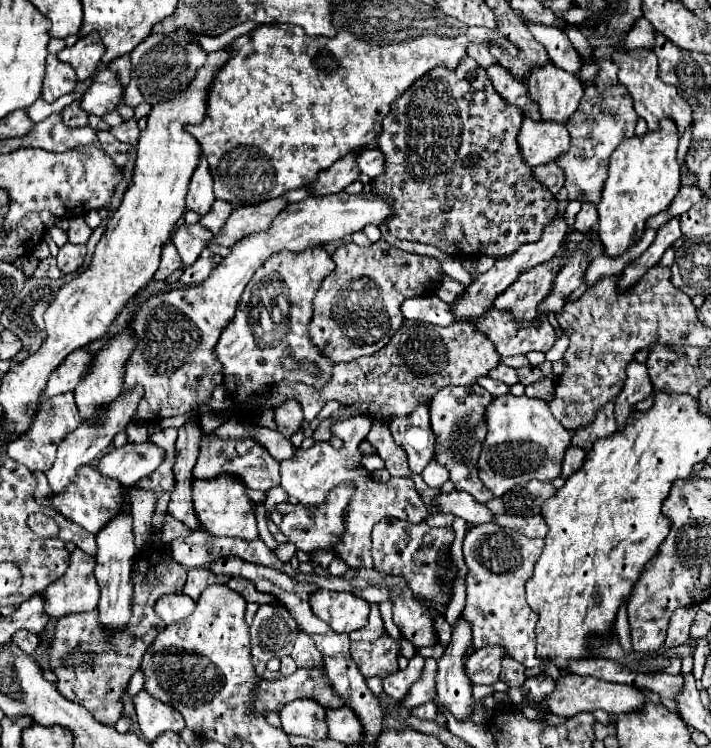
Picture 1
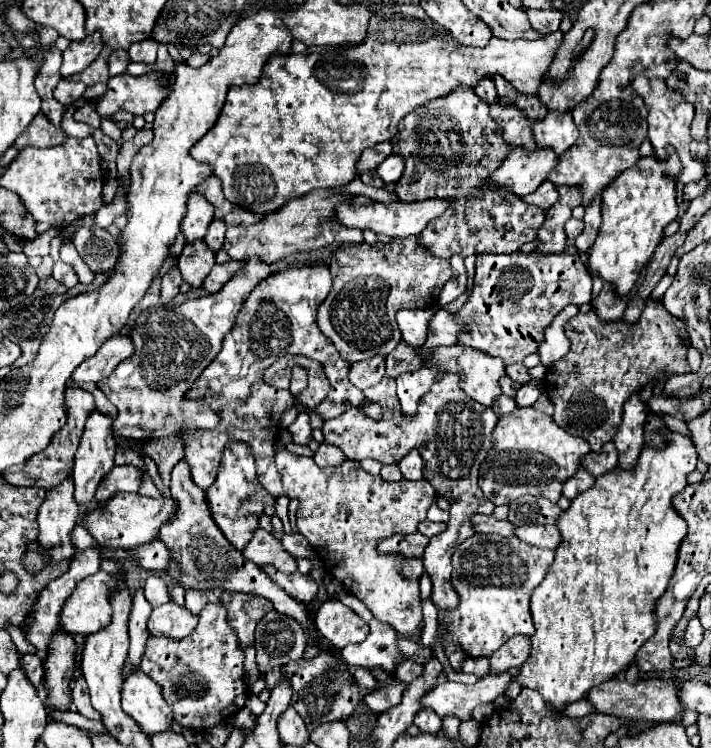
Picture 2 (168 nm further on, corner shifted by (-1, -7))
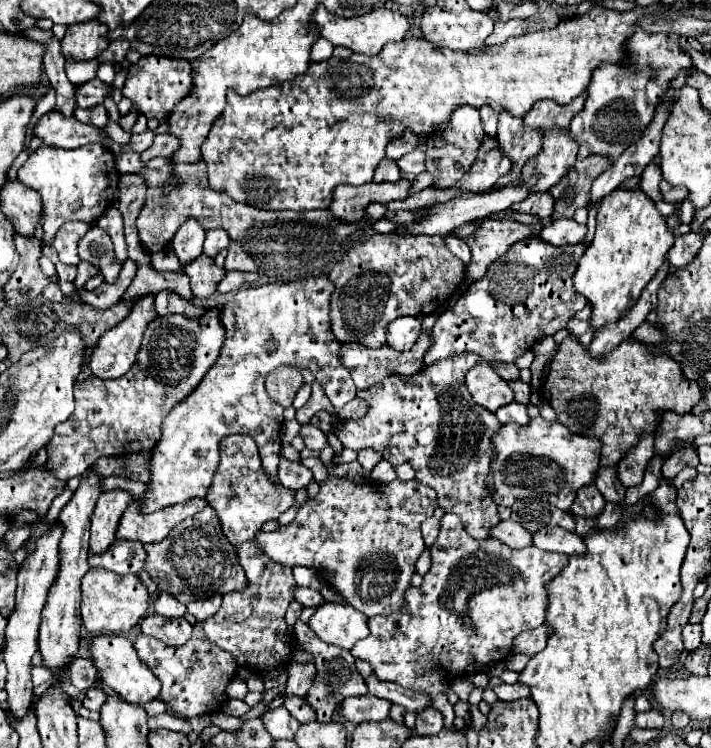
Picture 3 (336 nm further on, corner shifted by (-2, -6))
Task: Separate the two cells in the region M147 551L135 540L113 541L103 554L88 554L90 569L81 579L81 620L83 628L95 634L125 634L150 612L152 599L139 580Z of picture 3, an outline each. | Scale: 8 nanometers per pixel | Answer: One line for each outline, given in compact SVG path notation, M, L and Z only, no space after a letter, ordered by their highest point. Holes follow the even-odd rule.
M135 540L113 541L103 554L88 554L90 568L102 568L120 575L139 575L144 568L147 551Z
M90 568L81 579L83 628L95 634L125 634L150 612L152 599L137 575L120 575L102 568Z

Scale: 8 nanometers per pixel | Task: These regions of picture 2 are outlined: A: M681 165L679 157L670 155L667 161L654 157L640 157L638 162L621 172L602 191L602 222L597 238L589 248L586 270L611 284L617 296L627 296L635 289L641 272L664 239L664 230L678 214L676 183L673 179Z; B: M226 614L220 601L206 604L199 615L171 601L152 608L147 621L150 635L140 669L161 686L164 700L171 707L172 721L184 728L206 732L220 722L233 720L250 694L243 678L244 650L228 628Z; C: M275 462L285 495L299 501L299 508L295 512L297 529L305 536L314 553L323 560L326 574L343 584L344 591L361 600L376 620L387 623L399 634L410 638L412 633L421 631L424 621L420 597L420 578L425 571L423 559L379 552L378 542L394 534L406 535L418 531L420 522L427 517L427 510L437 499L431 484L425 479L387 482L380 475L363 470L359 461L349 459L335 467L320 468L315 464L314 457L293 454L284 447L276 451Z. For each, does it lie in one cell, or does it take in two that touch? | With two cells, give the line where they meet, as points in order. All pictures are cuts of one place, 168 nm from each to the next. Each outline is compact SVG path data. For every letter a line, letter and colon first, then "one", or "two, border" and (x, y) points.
A: one
B: two, border (198, 615), (196, 626), (185, 637), (175, 639), (166, 636), (150, 635)
C: one

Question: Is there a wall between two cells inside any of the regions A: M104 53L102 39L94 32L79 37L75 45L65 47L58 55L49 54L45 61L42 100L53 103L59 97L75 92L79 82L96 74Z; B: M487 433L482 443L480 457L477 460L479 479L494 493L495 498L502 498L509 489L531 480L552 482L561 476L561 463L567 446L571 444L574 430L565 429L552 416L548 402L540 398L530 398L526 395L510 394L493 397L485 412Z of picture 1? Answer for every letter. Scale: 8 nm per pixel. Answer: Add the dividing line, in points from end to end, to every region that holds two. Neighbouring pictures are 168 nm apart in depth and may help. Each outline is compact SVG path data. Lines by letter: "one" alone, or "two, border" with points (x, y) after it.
A: two, border (57, 55), (60, 60), (68, 63), (73, 68), (75, 77), (79, 81)
B: one

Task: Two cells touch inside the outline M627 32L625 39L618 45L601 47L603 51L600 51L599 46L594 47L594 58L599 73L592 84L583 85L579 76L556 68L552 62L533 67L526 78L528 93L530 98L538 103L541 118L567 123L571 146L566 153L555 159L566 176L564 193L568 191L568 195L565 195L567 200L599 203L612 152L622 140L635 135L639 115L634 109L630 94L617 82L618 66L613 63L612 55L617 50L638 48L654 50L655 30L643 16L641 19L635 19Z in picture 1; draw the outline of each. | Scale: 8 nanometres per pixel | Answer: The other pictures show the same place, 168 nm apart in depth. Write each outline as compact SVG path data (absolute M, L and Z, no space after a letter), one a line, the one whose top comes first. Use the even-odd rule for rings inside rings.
M643 16L635 19L625 39L618 45L604 47L600 51L599 46L594 47L595 63L599 68L596 80L592 84L584 85L584 95L573 115L568 119L567 128L570 132L571 146L566 153L555 159L563 169L566 176L564 193L567 200L590 202L597 204L600 202L604 183L607 178L612 152L616 150L622 140L635 135L636 123L639 115L633 106L626 88L617 82L618 66L613 63L612 55L617 50L629 50L645 48L654 50L655 30L649 21Z
M552 62L530 69L526 84L530 98L538 103L545 120L567 123L584 95L579 76L556 68Z

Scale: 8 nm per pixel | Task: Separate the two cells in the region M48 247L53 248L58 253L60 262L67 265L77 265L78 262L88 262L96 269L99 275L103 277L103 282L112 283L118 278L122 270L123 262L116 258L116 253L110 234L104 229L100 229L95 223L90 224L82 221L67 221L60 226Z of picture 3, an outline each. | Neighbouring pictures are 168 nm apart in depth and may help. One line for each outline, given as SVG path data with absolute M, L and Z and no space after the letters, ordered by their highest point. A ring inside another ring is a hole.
M67 221L60 226L48 247L56 250L60 262L77 265L81 262L77 250L78 242L91 229L91 226L92 224L82 221Z
M93 223L91 229L78 242L77 250L81 262L94 265L103 277L103 282L116 281L123 262L116 258L112 238L104 229Z

